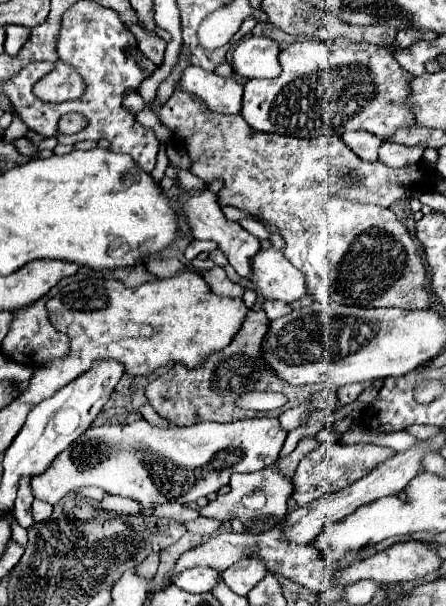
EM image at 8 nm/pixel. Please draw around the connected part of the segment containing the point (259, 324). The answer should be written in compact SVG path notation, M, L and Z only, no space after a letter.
M263 310L261 312L249 312L241 330L237 332L233 342L225 350L213 354L199 368L187 370L183 364L175 364L167 374L153 380L145 390L149 404L153 406L153 410L159 416L167 418L173 424L193 426L193 424L205 422L205 420L235 422L235 420L243 420L247 416L267 416L263 412L243 410L235 404L235 400L239 396L243 396L245 392L261 390L261 392L285 394L287 404L283 408L271 410L269 414L281 414L287 408L295 408L295 406L307 402L311 398L311 394L317 392L317 386L289 386L289 382L281 382L269 370L269 366L265 366L265 362L261 362L261 342L265 340L267 330L269 330L269 318L265 316L265 312Z

